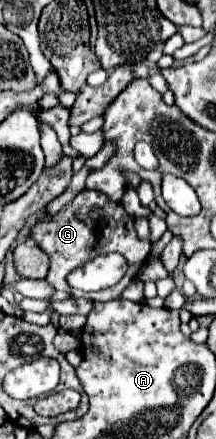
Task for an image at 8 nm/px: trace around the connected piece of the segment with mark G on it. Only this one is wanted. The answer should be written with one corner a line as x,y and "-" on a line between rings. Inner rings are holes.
83,190
79,192
69,204
65,204
57,214
45,214
33,228
31,228
31,238
35,240
35,244
49,256
51,266
49,266
49,274
47,274
47,282
55,288
55,290
63,290
67,294
71,294
73,298
91,298
94,302
105,302
115,300
121,296
123,288
139,274
143,262
149,256
151,250
151,242
149,240
141,240
135,232
135,222
133,216
129,216
125,212
125,208
119,202
109,200
103,192
99,190
-
101,252
119,252
129,260
129,270
123,276
121,284
100,290
97,292
84,292
81,290
69,288
67,286
67,274
77,268
77,264
85,264
87,260
99,256

